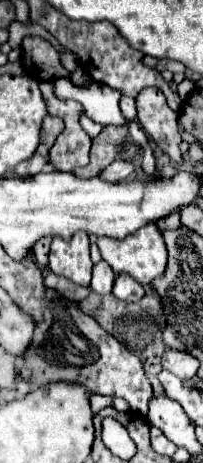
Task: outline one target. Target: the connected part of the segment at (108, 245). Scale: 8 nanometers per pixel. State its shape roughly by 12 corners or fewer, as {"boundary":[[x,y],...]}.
{"boundary":[[157,225],[123,241],[99,237],[101,257],[141,285],[161,277],[167,249]]}

